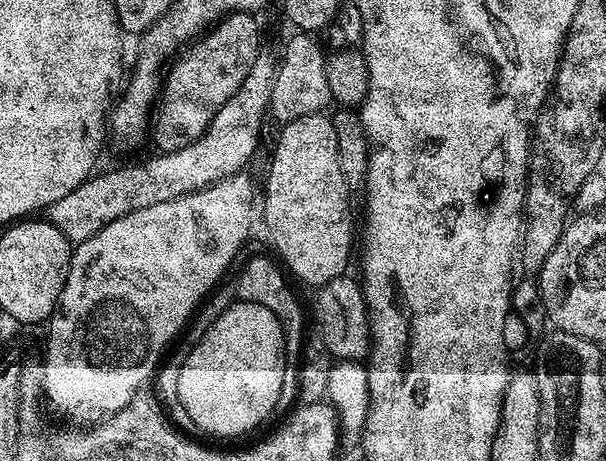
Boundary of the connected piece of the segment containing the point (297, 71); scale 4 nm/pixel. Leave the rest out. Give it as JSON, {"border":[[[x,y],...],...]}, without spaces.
{"border":[[[300,30],[292,33],[294,36],[290,38],[285,44],[285,57],[280,57],[277,66],[277,77],[273,83],[271,90],[271,102],[269,103],[269,112],[278,120],[278,125],[284,126],[290,124],[293,120],[298,120],[304,116],[315,116],[326,111],[325,107],[331,104],[333,95],[327,86],[327,66],[325,65],[327,59],[327,52],[324,52],[319,45],[316,44],[314,37],[308,32]]]}

